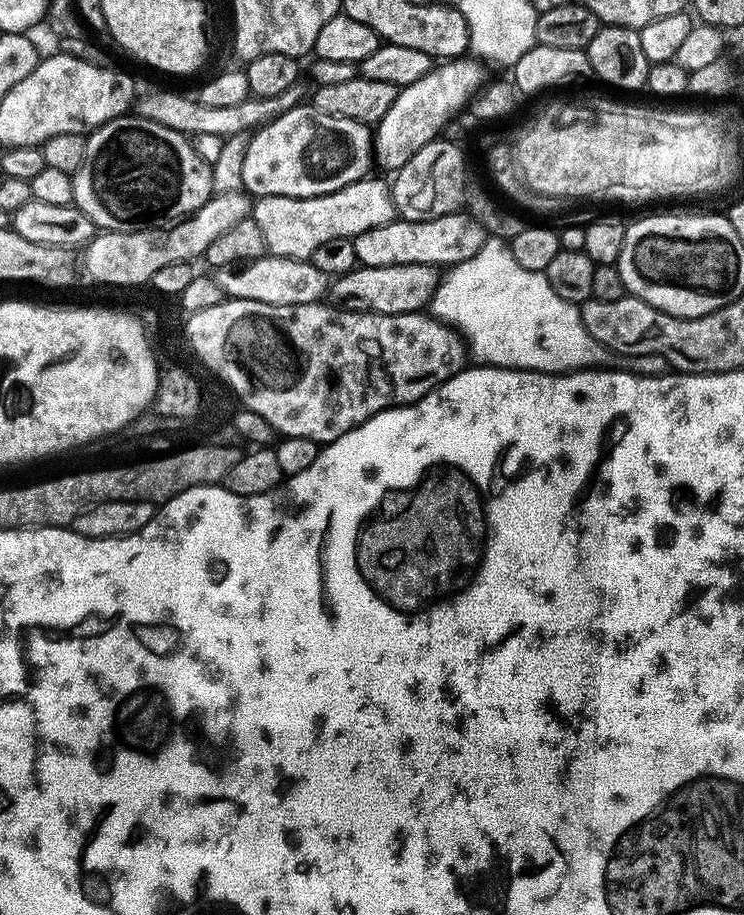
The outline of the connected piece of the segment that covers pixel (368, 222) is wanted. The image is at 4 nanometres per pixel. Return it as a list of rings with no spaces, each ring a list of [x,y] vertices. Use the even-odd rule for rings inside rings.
[[[365,178],[325,196],[290,198],[262,196],[253,203],[250,219],[262,230],[265,249],[271,255],[291,260],[311,261],[314,250],[334,238],[353,239],[371,228],[390,224],[397,219],[396,204],[387,183]]]

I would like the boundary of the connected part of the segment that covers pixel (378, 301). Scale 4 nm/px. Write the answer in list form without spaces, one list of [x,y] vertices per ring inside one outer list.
[[[395,264],[394,266],[358,266],[345,276],[331,281],[327,299],[346,312],[377,312],[378,314],[406,314],[427,309],[442,276],[431,264]]]

